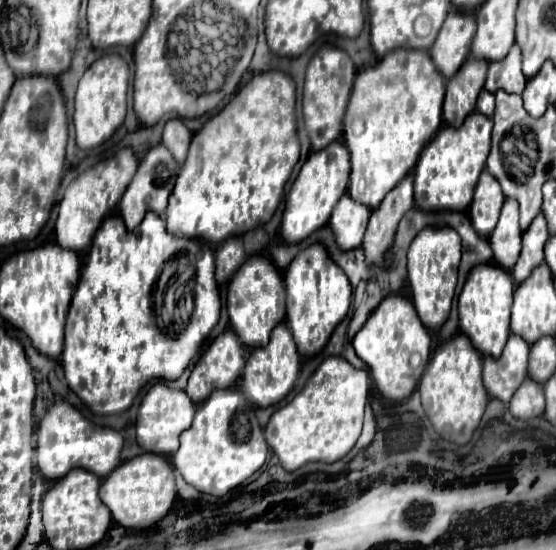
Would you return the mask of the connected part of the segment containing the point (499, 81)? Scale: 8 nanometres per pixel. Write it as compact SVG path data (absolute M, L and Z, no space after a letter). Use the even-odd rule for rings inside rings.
M513 44L513 48L503 60L489 64L485 90L497 92L499 88L503 88L507 92L521 94L525 84L527 84L527 78L521 72L521 50L517 44Z

